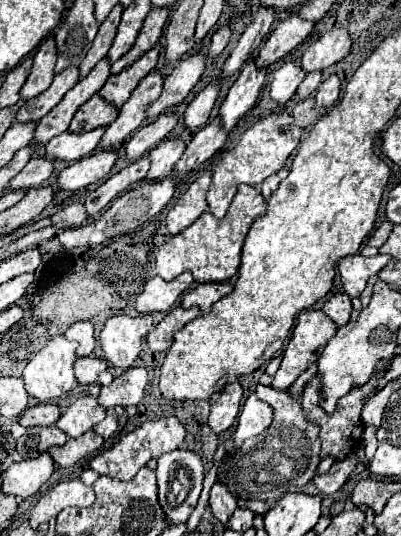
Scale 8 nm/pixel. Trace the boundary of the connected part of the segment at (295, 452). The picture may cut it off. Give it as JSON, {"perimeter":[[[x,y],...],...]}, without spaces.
{"perimeter":[[[257,385],[255,393],[259,399],[271,405],[273,423],[267,431],[247,439],[247,443],[243,443],[241,447],[233,447],[233,431],[219,435],[219,443],[225,447],[227,455],[217,469],[217,481],[223,483],[237,499],[281,499],[285,493],[301,489],[315,477],[317,465],[321,461],[319,427],[311,419],[307,419],[301,407],[301,397],[293,397],[289,389],[277,391],[273,387]]]}

